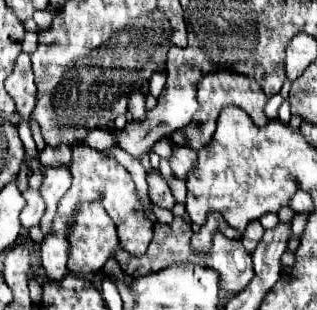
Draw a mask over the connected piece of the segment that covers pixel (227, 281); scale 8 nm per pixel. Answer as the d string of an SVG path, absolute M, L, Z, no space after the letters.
M222 232L216 234L212 252L208 256L198 256L188 252L188 260L200 266L208 266L220 272L220 286L228 292L240 292L252 278L252 254L244 250L240 240L230 240Z

